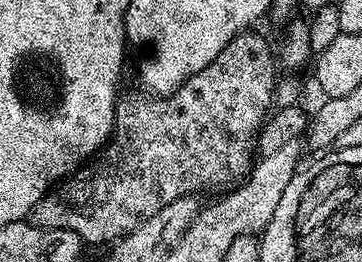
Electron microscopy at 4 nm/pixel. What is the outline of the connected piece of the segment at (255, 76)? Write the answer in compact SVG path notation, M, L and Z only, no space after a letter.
M248 30L240 32L239 35L231 39L229 46L225 46L225 50L221 50L221 54L217 54L217 58L213 62L209 62L209 66L205 66L207 72L201 70L197 74L193 74L195 84L199 84L199 88L203 88L203 104L183 104L183 100L179 100L179 96L176 96L174 92L166 98L147 98L151 100L120 99L115 105L115 128L111 132L110 140L105 145L105 150L100 151L94 159L84 164L82 168L72 172L70 176L60 180L58 184L51 187L44 196L39 198L37 204L33 206L33 210L30 211L27 222L39 229L73 230L88 245L104 244L104 246L107 246L116 240L120 240L122 236L127 236L149 218L153 218L153 214L157 214L157 210L169 206L169 202L177 202L177 198L202 193L202 188L215 188L218 184L229 184L227 186L231 186L242 181L253 167L253 153L257 148L259 129L262 128L263 121L267 118L269 109L273 104L277 83L275 64L277 68L276 53L275 56L271 53L266 38L258 36L255 30Z

